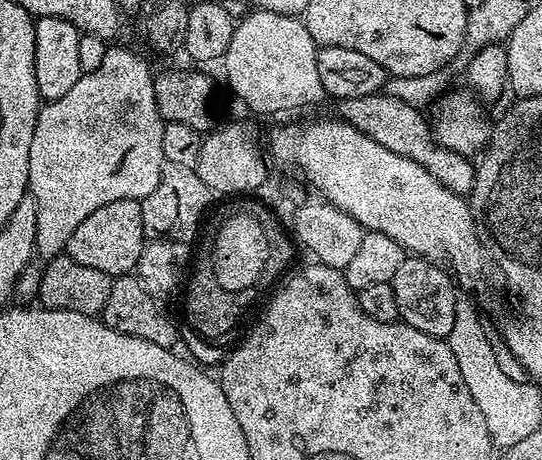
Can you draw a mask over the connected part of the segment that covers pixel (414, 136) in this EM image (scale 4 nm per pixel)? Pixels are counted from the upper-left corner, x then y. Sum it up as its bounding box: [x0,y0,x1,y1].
[334,92,474,195]

